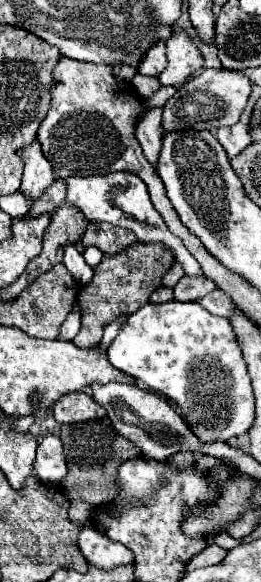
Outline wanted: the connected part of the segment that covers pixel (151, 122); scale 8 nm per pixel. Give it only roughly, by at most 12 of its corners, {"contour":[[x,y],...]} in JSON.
{"contour":[[161,107],[135,123],[135,137],[151,165],[161,151]]}

